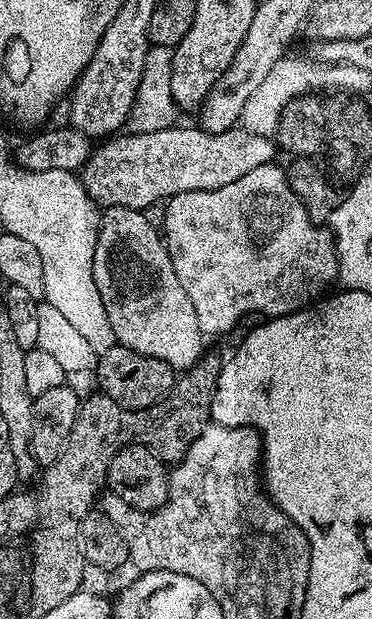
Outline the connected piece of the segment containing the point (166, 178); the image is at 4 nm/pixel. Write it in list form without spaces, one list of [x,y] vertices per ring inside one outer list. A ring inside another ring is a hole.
[[[170,127],[154,133],[126,132],[126,137],[113,135],[102,140],[101,145],[92,150],[89,158],[79,170],[81,185],[94,203],[101,207],[131,207],[148,210],[148,205],[156,201],[164,202],[170,197],[187,191],[207,191],[215,187],[227,187],[227,183],[235,183],[235,179],[247,175],[247,171],[255,171],[255,167],[263,167],[274,160],[279,153],[278,146],[263,135],[255,135],[251,131],[234,127],[221,134],[211,134],[200,127],[193,129],[177,129]]]

